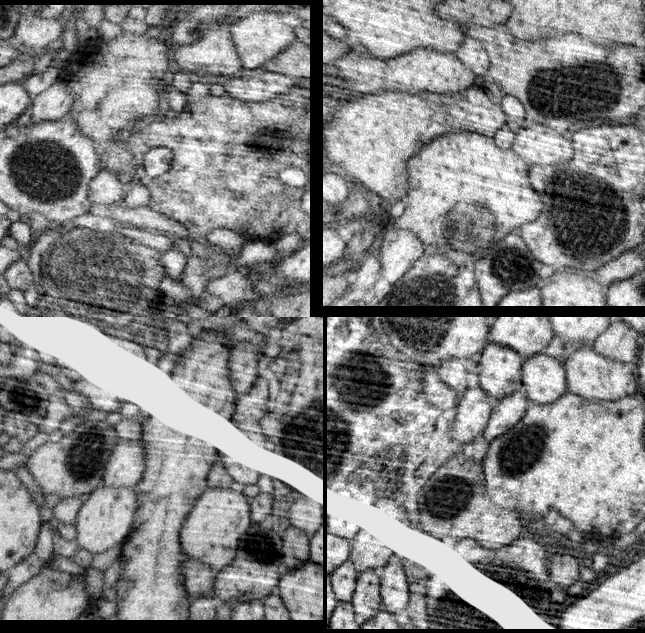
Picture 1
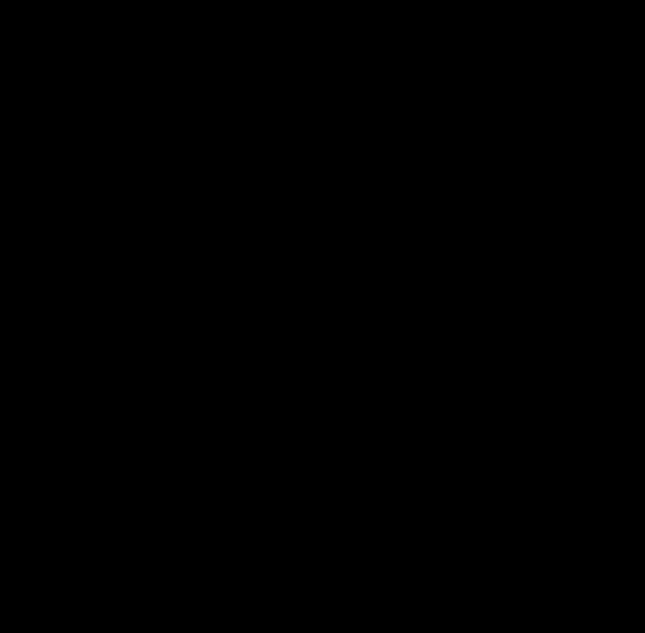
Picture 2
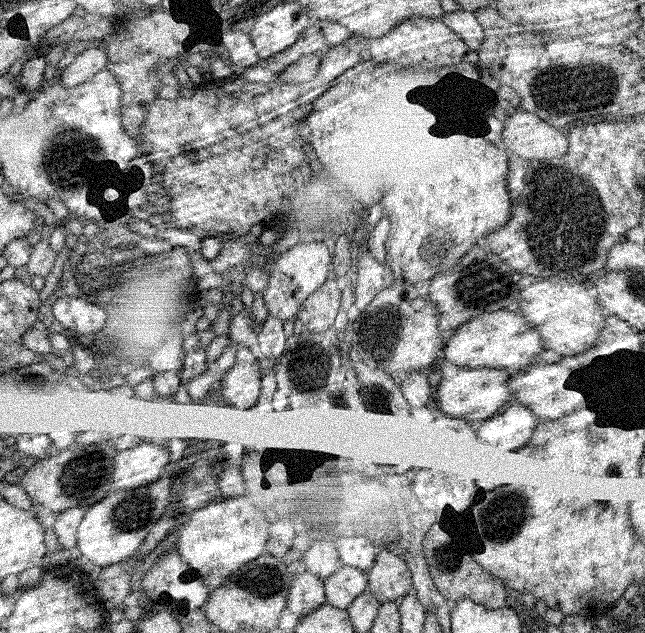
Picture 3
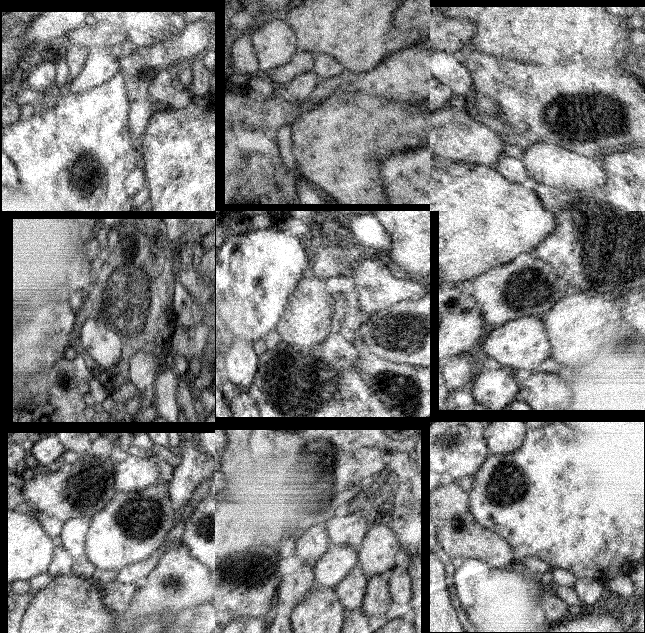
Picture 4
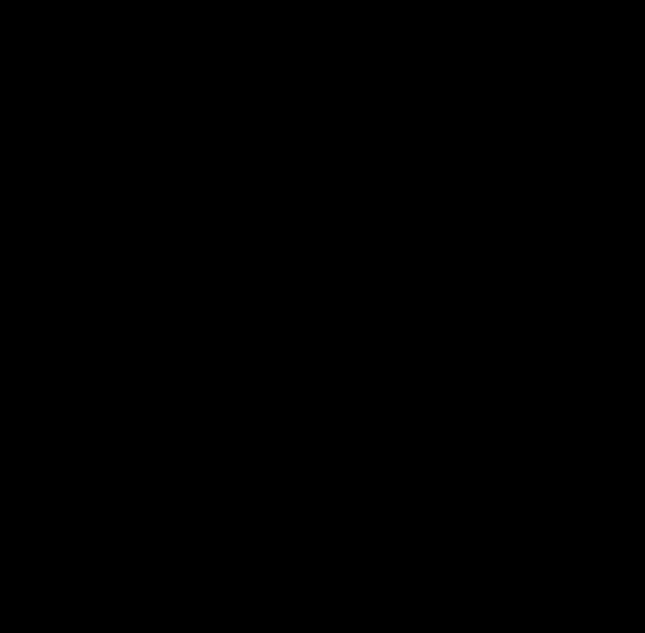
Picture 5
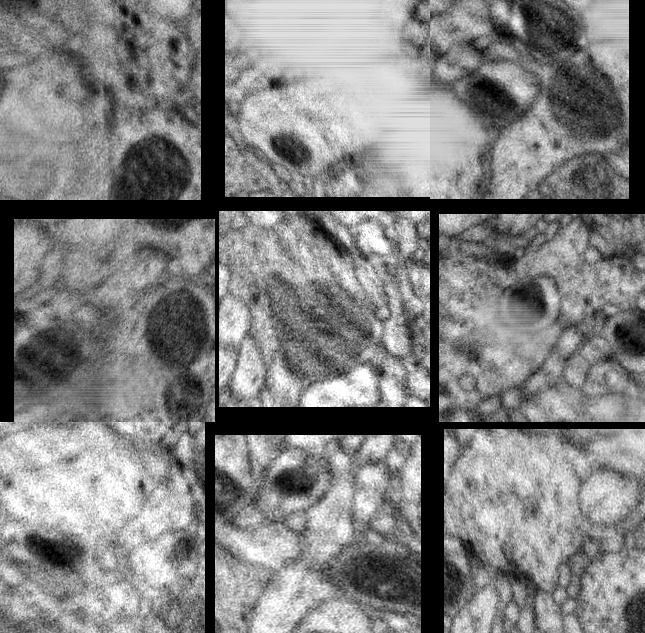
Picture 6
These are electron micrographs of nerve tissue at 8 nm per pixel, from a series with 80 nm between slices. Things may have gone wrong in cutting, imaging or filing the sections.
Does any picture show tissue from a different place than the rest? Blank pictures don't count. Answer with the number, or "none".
6

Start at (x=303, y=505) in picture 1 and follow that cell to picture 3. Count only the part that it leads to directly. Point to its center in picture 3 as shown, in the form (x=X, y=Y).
(x=323, y=559)

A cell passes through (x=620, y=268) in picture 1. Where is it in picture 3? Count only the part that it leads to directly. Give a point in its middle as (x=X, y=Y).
(x=626, y=256)

